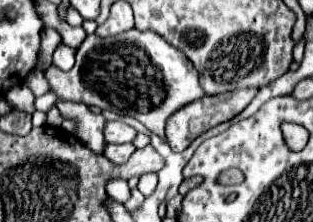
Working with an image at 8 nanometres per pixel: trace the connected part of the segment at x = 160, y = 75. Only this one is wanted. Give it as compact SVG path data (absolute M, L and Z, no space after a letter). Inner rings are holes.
M131 28L129 32L117 34L113 38L99 38L97 34L89 34L83 40L83 44L79 46L77 62L69 72L56 72L56 67L50 65L44 71L44 75L47 82L51 84L51 92L47 92L35 100L37 110L47 112L57 102L57 98L71 100L71 102L83 102L87 106L99 106L101 110L113 110L115 114L129 114L131 118L139 120L141 124L145 124L151 132L155 132L159 136L165 136L163 128L165 128L167 116L171 116L179 108L187 106L189 102L193 102L205 94L199 84L199 74L197 74L195 66L189 62L189 58L181 50L171 46L157 32L149 32L149 30L141 32L137 28Z

